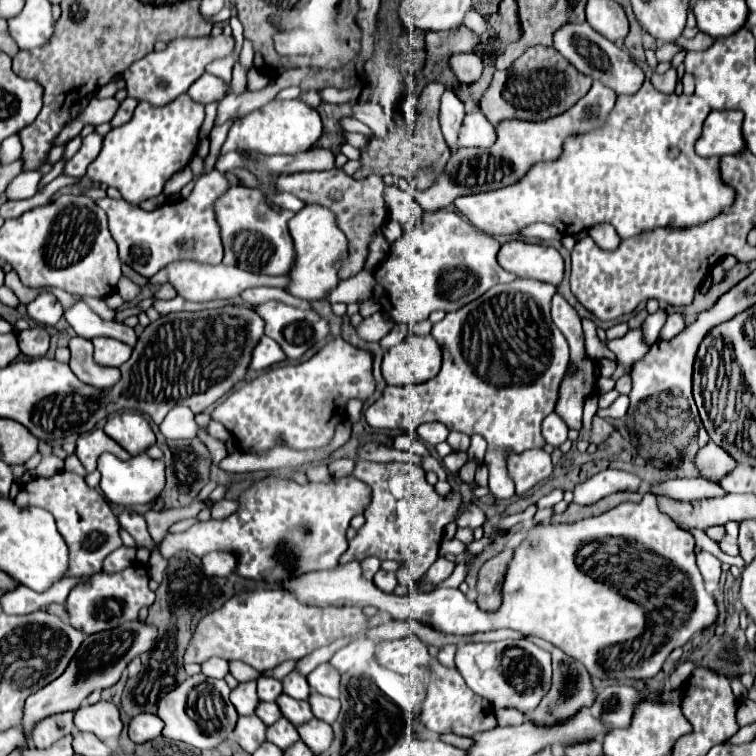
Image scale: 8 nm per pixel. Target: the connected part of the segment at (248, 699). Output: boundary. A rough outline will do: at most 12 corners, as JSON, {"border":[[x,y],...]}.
{"border":[[256,682],[234,688],[230,700],[240,716],[252,716],[260,698]]}

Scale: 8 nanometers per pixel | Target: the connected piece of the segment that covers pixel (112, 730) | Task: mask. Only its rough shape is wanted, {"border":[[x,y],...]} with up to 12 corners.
{"border":[[110,702],[74,712],[80,732],[116,742],[124,728],[120,710]]}

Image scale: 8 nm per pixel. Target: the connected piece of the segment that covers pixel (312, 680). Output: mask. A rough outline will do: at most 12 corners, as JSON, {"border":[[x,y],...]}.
{"border":[[330,664],[308,674],[322,696],[340,698],[340,674]]}

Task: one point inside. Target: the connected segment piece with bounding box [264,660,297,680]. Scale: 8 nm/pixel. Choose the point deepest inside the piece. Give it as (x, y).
(279, 672)

